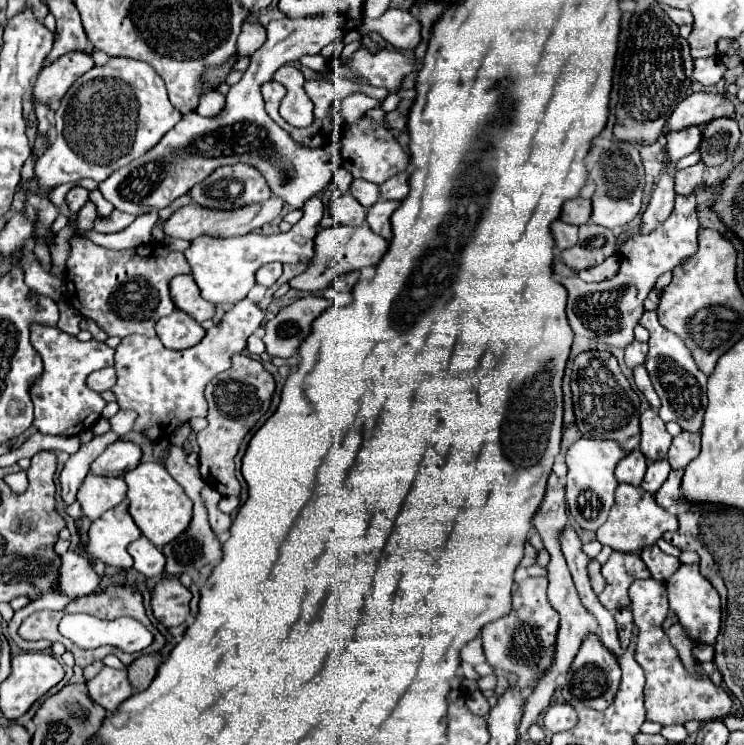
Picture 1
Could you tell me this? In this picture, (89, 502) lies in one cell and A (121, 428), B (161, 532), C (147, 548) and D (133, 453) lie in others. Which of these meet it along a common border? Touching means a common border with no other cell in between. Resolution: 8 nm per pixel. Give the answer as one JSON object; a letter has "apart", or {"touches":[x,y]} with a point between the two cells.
{"A":"apart","B":{"touches":[126,486]},"C":"apart","D":{"touches":[104,475]}}

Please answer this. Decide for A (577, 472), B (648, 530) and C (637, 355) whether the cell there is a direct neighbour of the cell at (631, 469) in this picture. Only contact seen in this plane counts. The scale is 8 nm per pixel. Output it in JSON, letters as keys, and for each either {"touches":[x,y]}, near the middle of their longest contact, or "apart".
{"A":{"touches":[616,466]},"B":{"touches":[629,484]},"C":"apart"}

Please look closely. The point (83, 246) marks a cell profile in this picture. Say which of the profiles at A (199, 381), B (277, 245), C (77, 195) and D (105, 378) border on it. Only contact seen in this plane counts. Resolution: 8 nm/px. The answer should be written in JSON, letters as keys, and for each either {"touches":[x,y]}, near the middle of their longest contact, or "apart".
{"A":{"touches":[139,334]},"B":{"touches":[186,259]},"C":"apart","D":"apart"}

